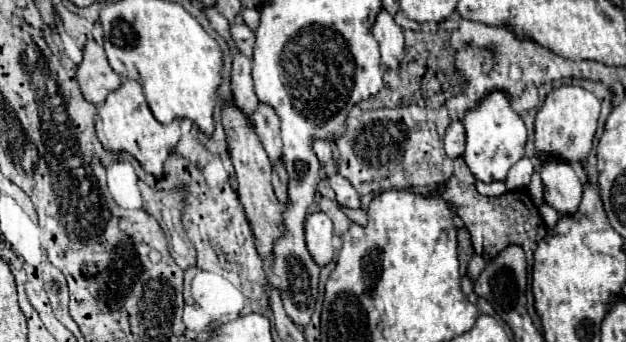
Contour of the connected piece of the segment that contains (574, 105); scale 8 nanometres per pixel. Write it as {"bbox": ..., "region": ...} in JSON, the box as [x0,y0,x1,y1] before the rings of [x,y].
{"bbox":[535,84,599,164],"region":[[[567,84],[549,92],[535,116],[535,160],[545,160],[545,156],[565,156],[569,164],[585,162],[593,146],[599,110],[599,100],[581,86]]]}

